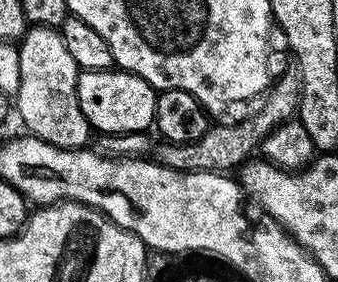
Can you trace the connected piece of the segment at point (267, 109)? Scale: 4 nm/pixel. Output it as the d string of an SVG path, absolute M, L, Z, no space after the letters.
M289 67L278 81L276 78L264 94L261 103L261 110L258 113L253 113L250 117L235 122L234 125L214 124L202 137L191 143L165 141L158 144L155 149L156 160L168 169L178 169L181 173L228 174L244 165L260 150L263 139L267 139L271 131L275 131L280 125L286 125L288 121L298 116L301 108L301 74L296 68Z

